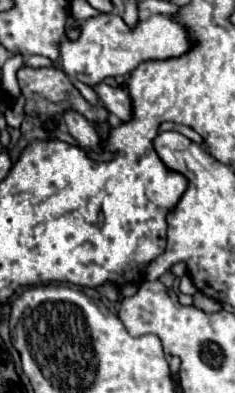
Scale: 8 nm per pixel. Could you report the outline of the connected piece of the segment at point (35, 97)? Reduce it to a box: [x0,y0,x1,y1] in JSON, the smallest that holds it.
[18,68,108,124]

